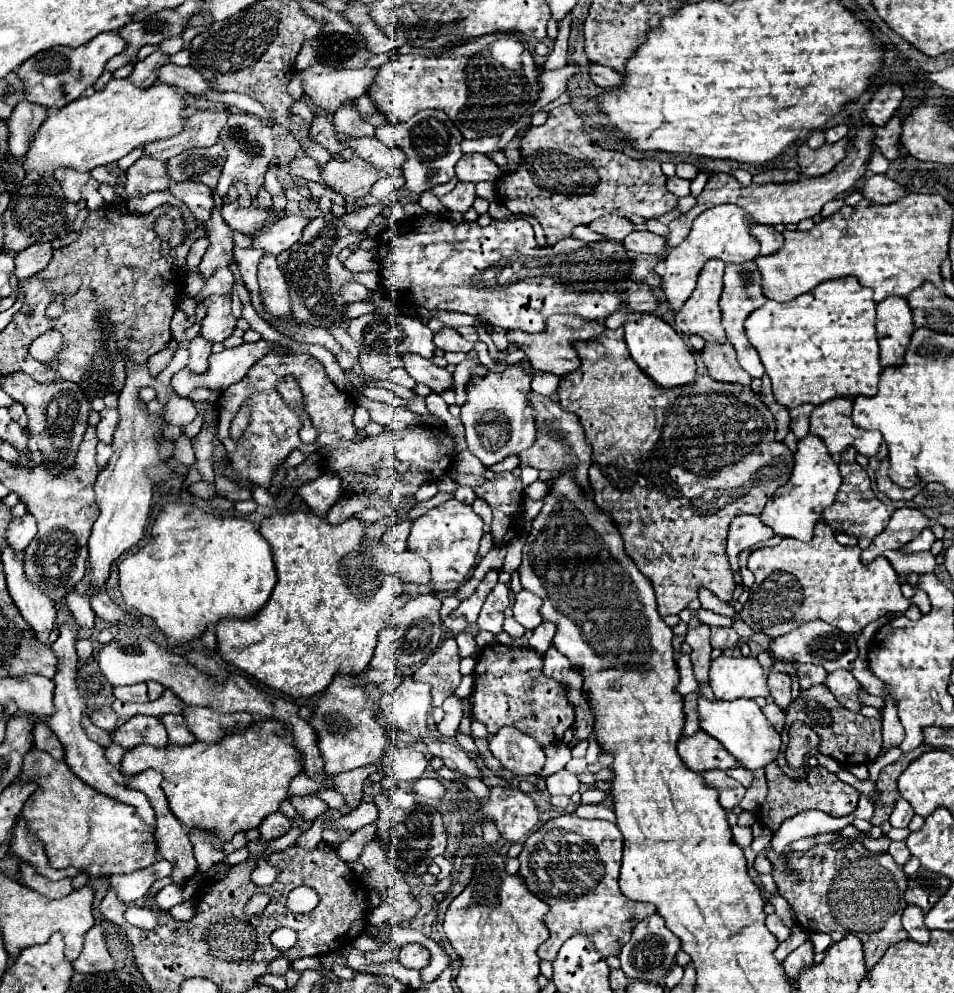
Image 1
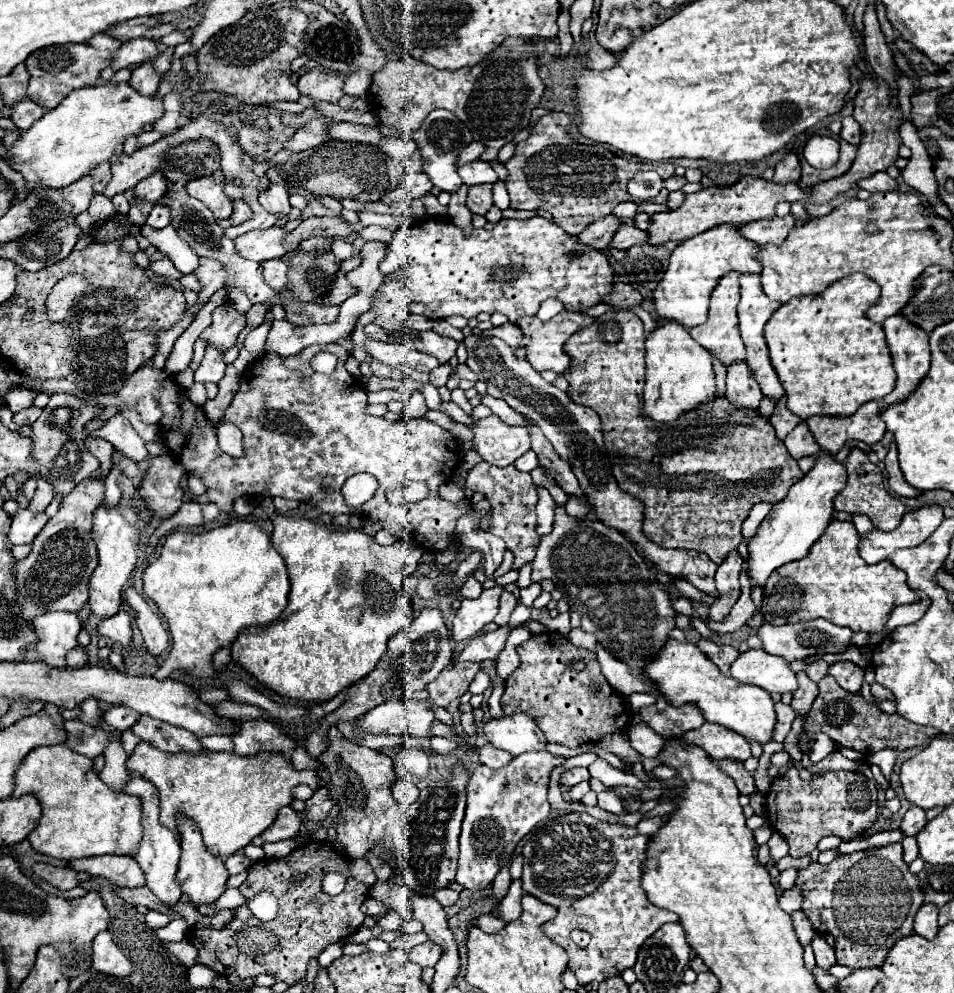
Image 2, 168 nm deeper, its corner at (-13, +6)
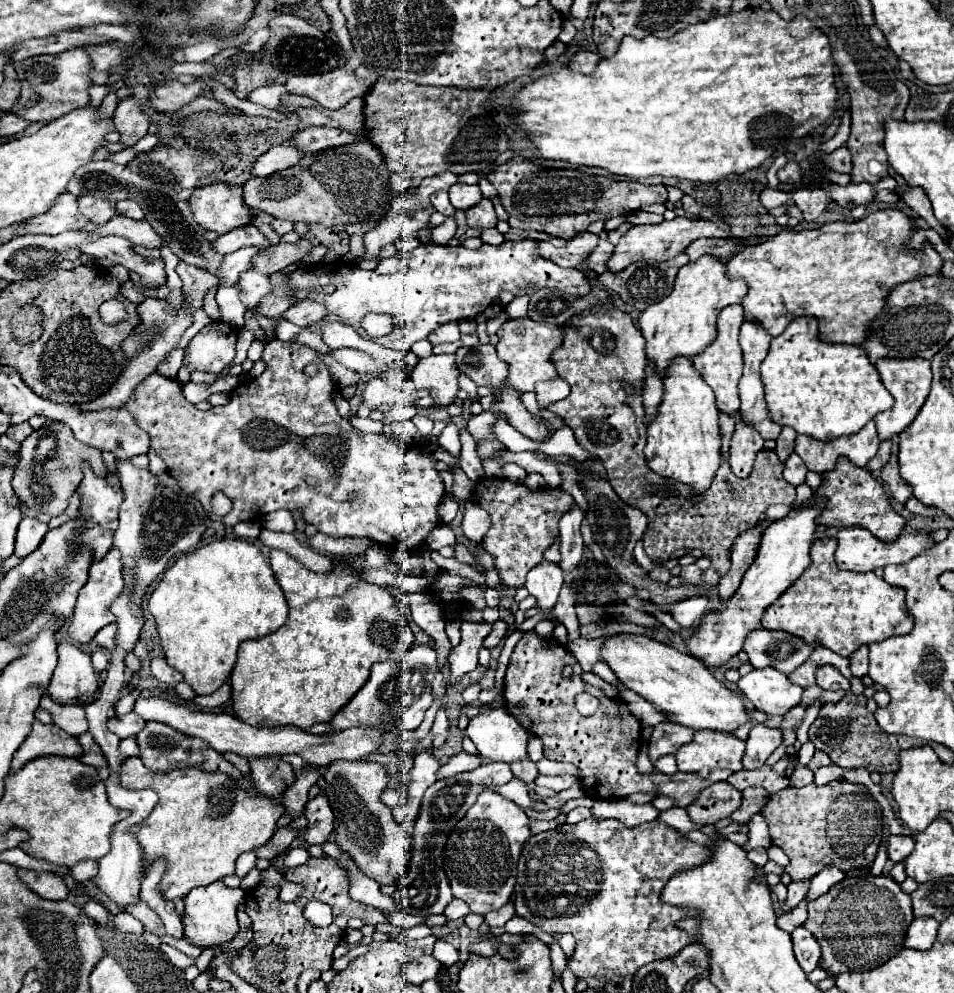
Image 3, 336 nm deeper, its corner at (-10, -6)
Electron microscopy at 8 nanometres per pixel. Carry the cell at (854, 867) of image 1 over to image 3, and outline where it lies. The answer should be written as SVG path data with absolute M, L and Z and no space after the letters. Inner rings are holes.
M864 876L862 882L848 886L832 886L824 896L808 904L808 920L804 928L814 934L822 948L820 966L830 974L868 972L904 948L904 936L914 920L910 896L900 890L890 876Z

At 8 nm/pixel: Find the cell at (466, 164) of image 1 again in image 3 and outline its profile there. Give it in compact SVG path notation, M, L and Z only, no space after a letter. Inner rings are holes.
M454 184L448 190L448 194L450 194L450 204L456 210L468 210L482 200L480 188L478 186L468 186L468 184Z

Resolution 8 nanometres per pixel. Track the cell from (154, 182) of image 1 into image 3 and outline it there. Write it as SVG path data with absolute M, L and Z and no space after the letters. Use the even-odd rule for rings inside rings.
M122 200L120 204L116 204L116 210L118 210L118 214L122 214L122 216L126 216L126 218L144 220L142 208L140 208L136 202L132 202L132 200Z

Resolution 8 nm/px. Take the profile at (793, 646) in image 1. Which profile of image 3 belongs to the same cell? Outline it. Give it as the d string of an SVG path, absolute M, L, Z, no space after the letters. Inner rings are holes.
M764 628L752 630L744 640L744 652L752 668L772 666L778 672L794 672L818 644L804 644L788 632L770 632Z

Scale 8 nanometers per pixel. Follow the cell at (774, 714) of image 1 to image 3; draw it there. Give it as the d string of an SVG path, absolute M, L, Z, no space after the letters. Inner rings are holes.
M756 724L746 740L746 752L742 756L742 764L746 770L760 768L766 758L782 744L782 736L778 728L766 728L764 724Z

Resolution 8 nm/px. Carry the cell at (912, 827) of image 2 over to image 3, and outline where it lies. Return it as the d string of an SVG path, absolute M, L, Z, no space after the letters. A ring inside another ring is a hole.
M888 836L888 860L892 864L902 862L914 848L914 840L910 836Z

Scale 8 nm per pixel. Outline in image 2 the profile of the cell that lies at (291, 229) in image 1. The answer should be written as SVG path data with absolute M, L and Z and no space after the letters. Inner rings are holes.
M271 226L267 230L253 230L243 236L237 236L233 242L239 256L255 262L265 262L271 258L283 258L287 254L287 248L283 244L285 236L285 228Z

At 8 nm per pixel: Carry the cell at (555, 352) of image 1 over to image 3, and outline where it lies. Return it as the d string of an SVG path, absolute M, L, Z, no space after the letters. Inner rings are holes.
M516 318L508 320L498 330L498 344L496 354L500 360L508 364L508 378L506 386L518 392L532 392L534 384L540 380L552 380L558 376L554 364L548 360L552 350L560 346L560 326L556 324L540 324L530 318Z

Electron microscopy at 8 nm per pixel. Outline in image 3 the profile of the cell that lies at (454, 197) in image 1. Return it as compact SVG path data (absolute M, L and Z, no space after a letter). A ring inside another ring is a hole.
M480 200L480 204L476 204L474 208L470 208L466 212L466 222L468 222L470 228L478 228L478 230L496 228L498 218L496 218L492 202L490 200Z

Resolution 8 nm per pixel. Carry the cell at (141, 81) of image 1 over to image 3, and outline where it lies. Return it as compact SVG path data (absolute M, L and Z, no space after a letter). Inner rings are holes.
M126 98L118 104L112 122L114 128L120 132L120 144L124 144L126 148L134 146L142 136L146 136L150 126L148 116L132 98Z

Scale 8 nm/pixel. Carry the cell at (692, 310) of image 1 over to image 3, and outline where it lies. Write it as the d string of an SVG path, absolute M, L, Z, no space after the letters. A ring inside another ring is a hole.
M734 304L732 308L724 308L724 312L720 314L720 320L718 320L718 338L714 340L714 344L710 348L706 348L706 352L692 358L692 366L706 380L706 384L714 390L718 410L728 416L736 416L736 412L740 408L738 380L742 376L742 348L738 344L738 332L740 332L742 322L744 322L744 318L740 316L740 304Z

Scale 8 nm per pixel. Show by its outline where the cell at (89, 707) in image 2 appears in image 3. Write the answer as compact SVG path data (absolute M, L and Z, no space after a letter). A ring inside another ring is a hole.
M48 694L40 700L39 705L52 714L54 724L60 726L64 732L68 732L72 736L80 736L88 730L88 720L84 716L82 706L60 706L60 704L52 702L52 698Z

